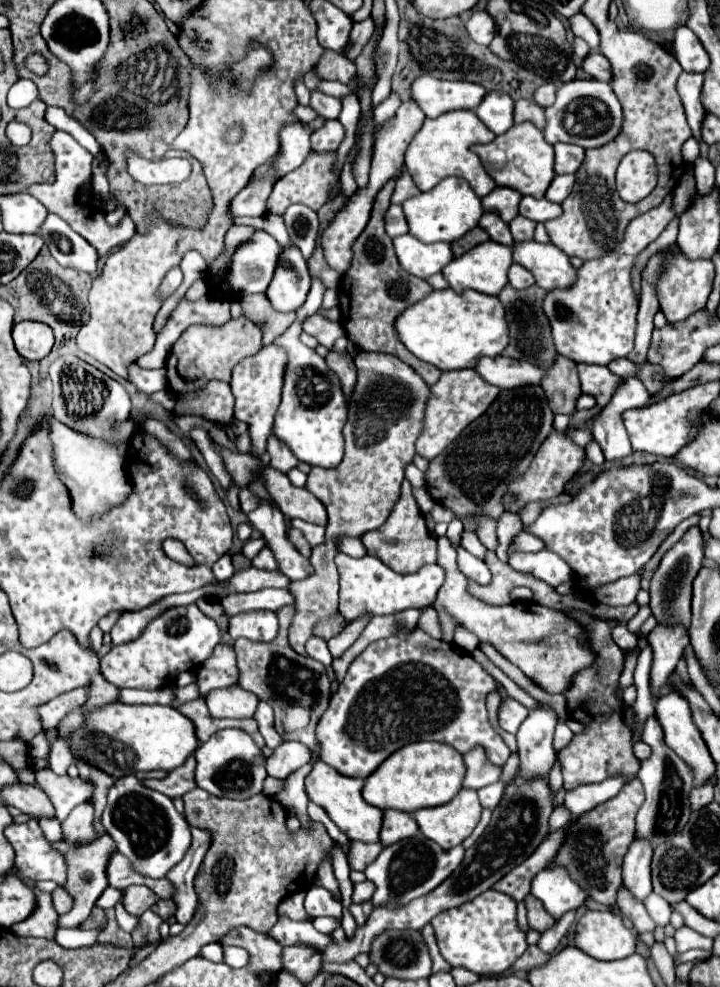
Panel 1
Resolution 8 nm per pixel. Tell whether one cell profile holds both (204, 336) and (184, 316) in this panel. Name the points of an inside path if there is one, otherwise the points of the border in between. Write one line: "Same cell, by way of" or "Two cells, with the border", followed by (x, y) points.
Two cells, with the border (168, 367), (168, 358), (171, 356), (173, 346), (190, 325), (207, 324), (207, 326), (221, 326), (221, 324), (224, 324), (231, 318)

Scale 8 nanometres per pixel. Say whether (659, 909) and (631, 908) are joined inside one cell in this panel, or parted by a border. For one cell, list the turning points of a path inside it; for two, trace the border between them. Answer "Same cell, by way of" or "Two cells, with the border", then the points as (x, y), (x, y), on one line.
Two cells, with the border (643, 902), (644, 907), (646, 907), (648, 913), (650, 914), (650, 917), (652, 918), (652, 921), (654, 921), (654, 923), (657, 926)

